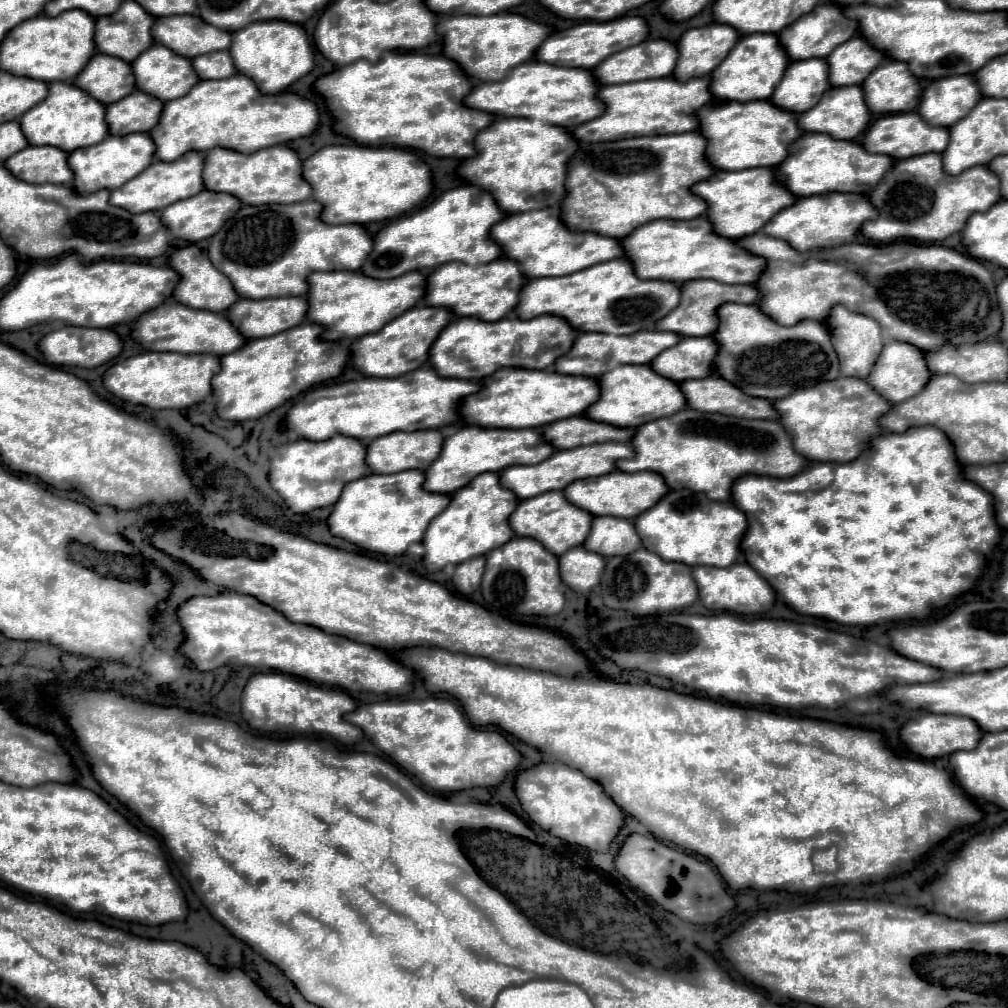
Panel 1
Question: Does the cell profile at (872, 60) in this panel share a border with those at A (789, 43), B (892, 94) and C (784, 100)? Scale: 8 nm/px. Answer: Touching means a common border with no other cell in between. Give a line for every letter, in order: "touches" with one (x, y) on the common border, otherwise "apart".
A: touches (840, 44)
B: touches (870, 72)
C: touches (827, 72)

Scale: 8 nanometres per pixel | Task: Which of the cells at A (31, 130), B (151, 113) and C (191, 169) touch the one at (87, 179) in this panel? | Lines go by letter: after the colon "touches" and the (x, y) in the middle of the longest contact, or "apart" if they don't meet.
A: touches (88, 146)
B: touches (127, 134)
C: touches (133, 177)

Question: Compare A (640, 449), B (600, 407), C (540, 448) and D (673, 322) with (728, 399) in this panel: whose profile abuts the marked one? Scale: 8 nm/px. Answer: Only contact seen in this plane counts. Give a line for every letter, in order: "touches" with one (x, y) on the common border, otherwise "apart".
A: touches (730, 415)
B: touches (682, 393)
C: apart
D: apart

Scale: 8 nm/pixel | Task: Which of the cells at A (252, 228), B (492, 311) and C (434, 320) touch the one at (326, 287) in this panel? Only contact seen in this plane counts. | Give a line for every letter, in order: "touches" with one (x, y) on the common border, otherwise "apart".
A: touches (325, 271)
B: touches (424, 289)
C: touches (386, 322)

